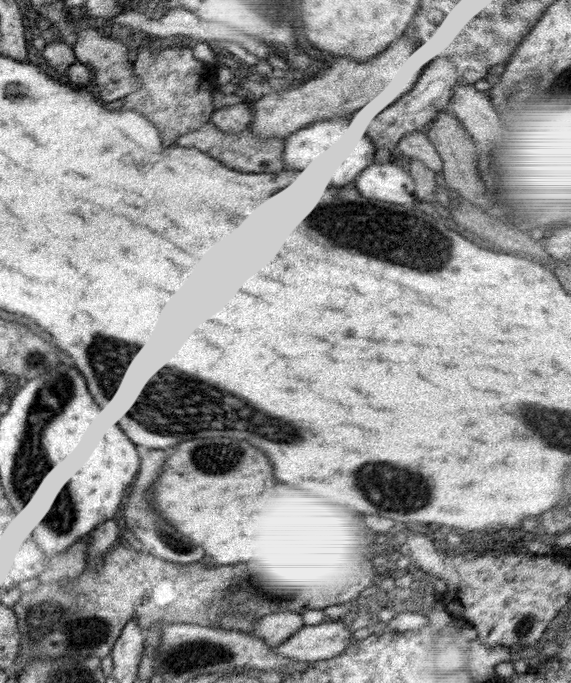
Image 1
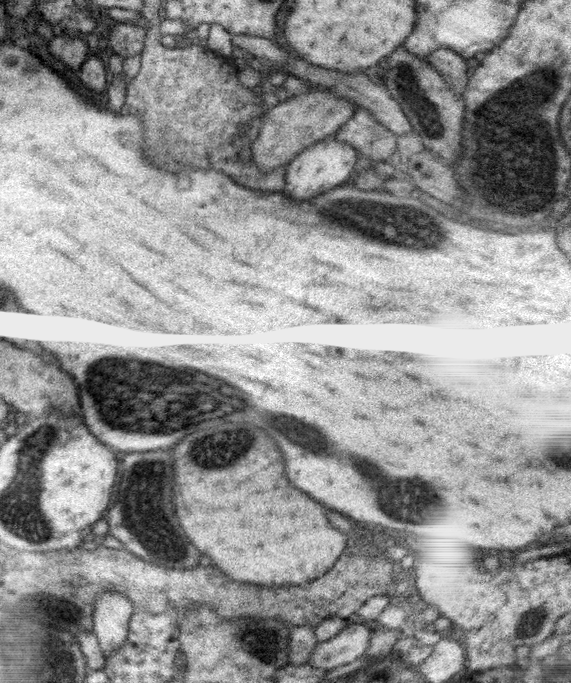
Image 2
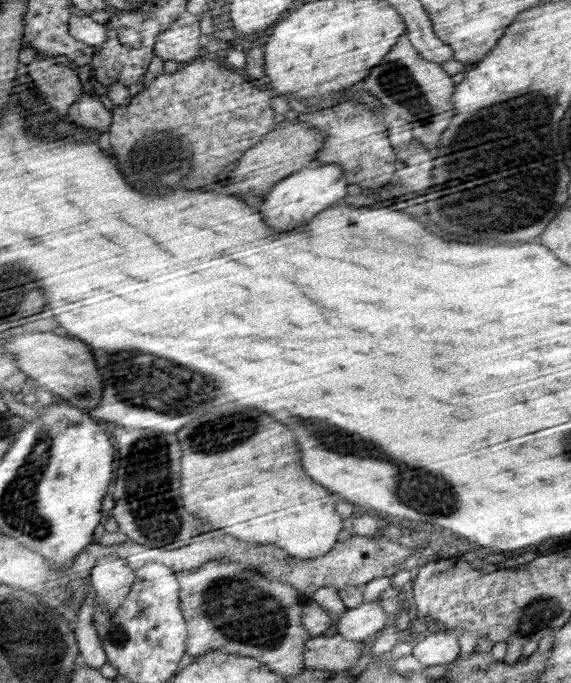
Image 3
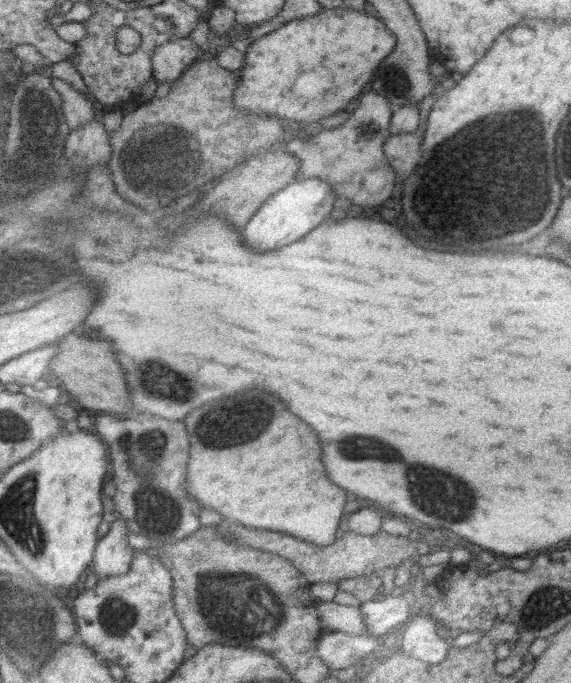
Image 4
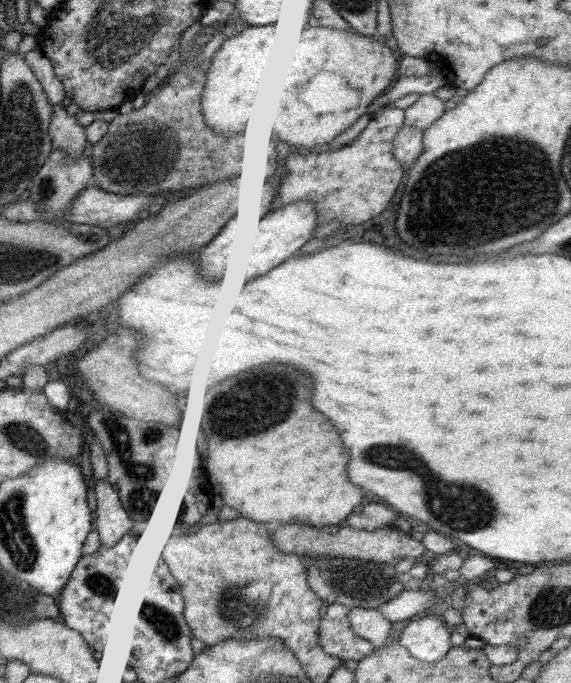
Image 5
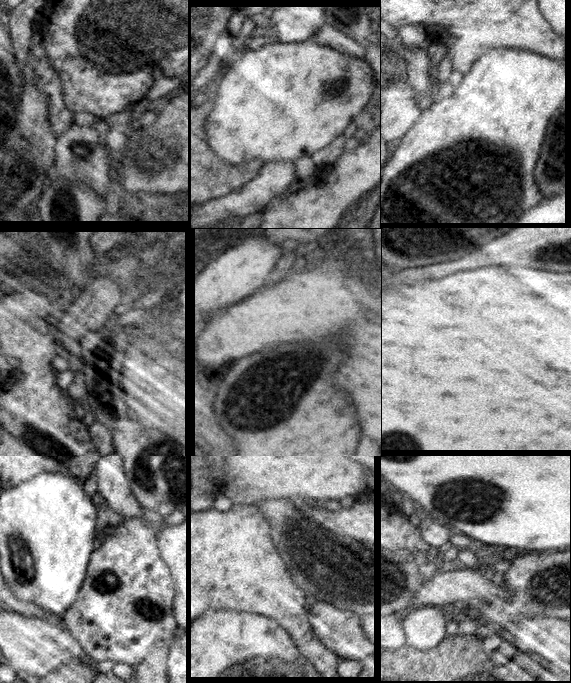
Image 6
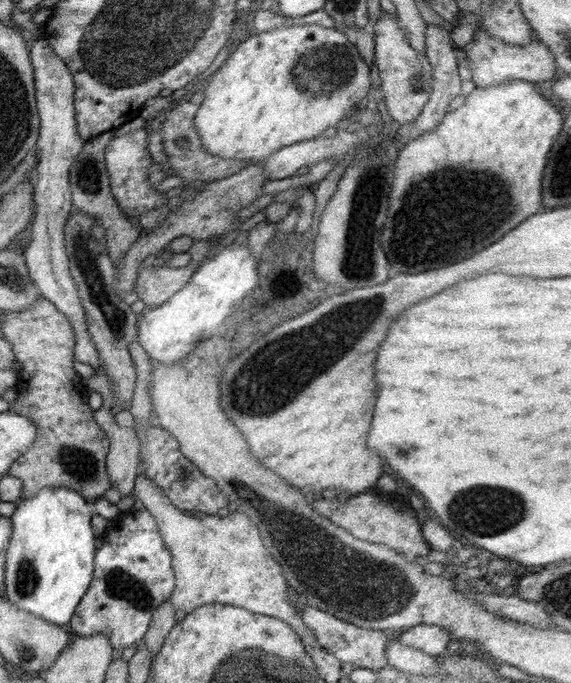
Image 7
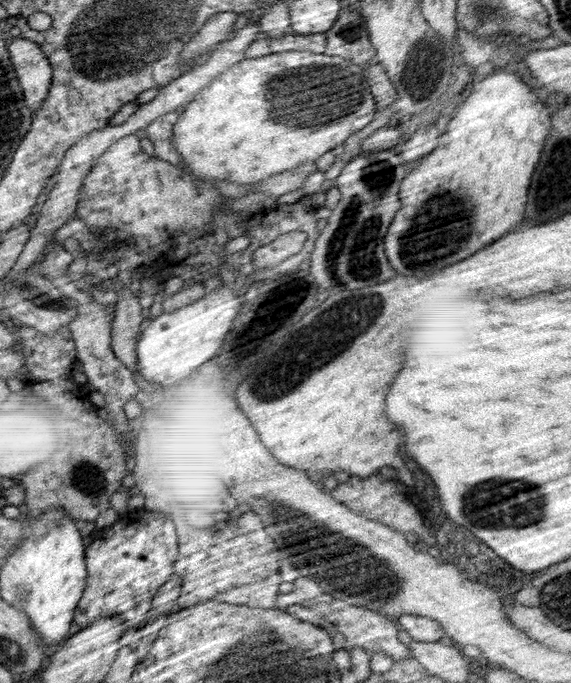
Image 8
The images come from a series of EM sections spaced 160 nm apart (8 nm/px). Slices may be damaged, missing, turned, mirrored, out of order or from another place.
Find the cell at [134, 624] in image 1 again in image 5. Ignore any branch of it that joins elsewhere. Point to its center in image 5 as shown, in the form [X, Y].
[112, 522]

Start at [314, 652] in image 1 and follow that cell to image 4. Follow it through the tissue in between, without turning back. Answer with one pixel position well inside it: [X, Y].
[381, 616]

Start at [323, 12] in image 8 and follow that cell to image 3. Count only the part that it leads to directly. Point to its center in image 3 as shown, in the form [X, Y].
[259, 1]

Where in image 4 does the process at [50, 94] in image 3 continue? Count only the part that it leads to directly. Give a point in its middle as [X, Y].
[77, 110]

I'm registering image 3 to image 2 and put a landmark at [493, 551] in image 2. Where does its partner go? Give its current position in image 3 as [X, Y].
[490, 544]

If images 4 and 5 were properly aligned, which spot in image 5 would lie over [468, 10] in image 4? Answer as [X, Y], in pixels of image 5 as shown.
[469, 24]

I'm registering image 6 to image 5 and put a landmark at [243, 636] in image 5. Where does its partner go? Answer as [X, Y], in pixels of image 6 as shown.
[234, 625]

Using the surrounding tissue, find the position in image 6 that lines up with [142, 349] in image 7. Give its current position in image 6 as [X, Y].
[135, 353]

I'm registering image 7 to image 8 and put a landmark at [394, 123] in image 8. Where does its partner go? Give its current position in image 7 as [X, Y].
[387, 113]

